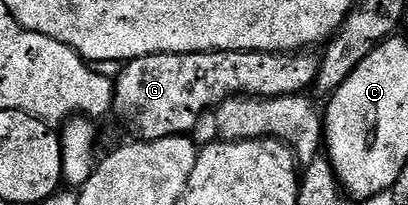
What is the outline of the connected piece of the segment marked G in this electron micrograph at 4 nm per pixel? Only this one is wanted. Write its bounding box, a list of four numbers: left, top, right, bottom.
[113,50,320,142]

